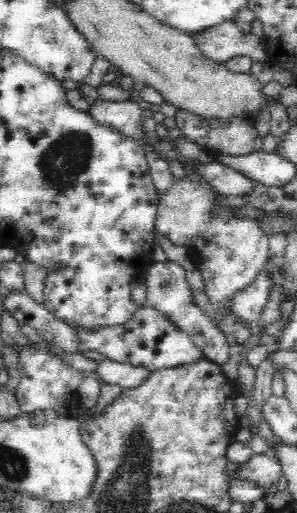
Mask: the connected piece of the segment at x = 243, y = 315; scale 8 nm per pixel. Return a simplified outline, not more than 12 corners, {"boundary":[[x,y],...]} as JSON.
{"boundary":[[264,269],[235,294],[229,308],[255,325],[264,312],[272,280]]}

